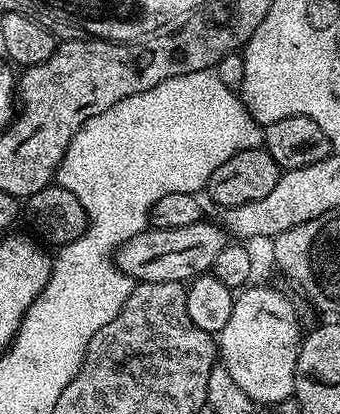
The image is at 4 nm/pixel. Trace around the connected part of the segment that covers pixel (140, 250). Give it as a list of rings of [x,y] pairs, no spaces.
[[[203,219],[196,223],[188,223],[188,227],[172,227],[171,229],[156,229],[148,227],[143,233],[136,234],[122,244],[116,254],[116,264],[122,272],[128,274],[135,282],[144,281],[181,281],[190,283],[194,278],[202,274],[209,274],[216,263],[216,255],[224,251],[228,243],[228,234],[221,224],[214,225],[209,219]]]

